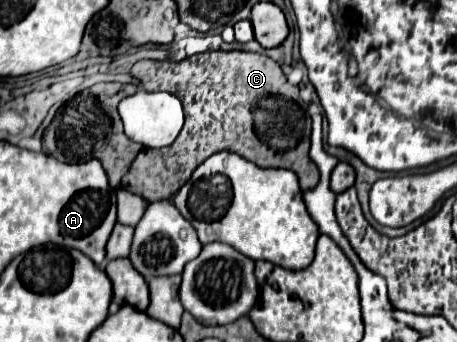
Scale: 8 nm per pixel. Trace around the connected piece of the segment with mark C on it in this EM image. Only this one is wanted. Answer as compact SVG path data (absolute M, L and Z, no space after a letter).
M242 50L204 52L202 60L218 60L218 64L226 68L226 80L234 84L234 92L246 100L246 108L250 108L250 124L254 124L254 136L250 136L250 156L254 156L254 162L258 166L284 166L294 170L302 190L318 184L318 166L308 156L312 118L306 112L306 104L300 100L298 86L292 86L286 80L280 64L264 54Z

